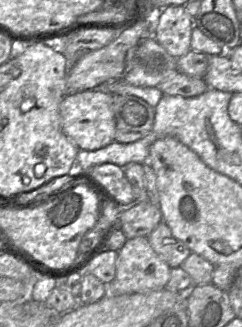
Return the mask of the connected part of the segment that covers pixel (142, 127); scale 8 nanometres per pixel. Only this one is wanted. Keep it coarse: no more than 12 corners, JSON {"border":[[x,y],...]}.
{"border":[[113,94],[115,140],[131,143],[152,131],[155,107]]}

